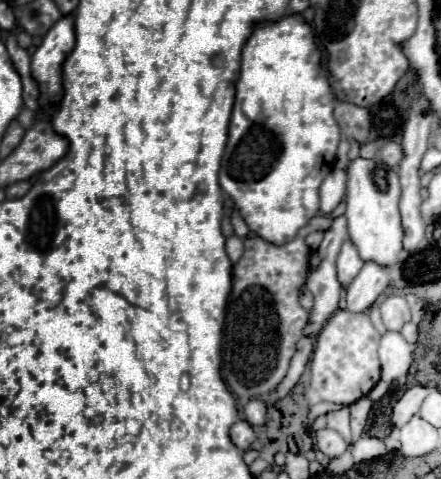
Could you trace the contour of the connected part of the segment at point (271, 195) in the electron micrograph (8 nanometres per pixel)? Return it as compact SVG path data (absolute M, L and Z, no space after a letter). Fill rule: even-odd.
M287 13L275 23L255 27L243 47L241 75L229 123L227 151L221 161L219 183L233 199L249 229L273 245L289 243L297 231L309 223L319 211L319 187L333 169L337 145L341 141L339 125L333 117L337 99L333 97L329 79L321 65L321 53L315 47L313 31L301 15Z

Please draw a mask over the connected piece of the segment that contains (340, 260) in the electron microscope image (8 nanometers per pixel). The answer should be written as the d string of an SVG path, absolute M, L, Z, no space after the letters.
M349 241L343 243L343 247L341 247L339 255L337 255L335 267L337 267L337 279L339 279L341 287L347 289L349 283L357 277L357 273L359 273L361 267L363 267L363 261L361 261L361 257L357 255L357 249L353 247L353 243L349 243Z

